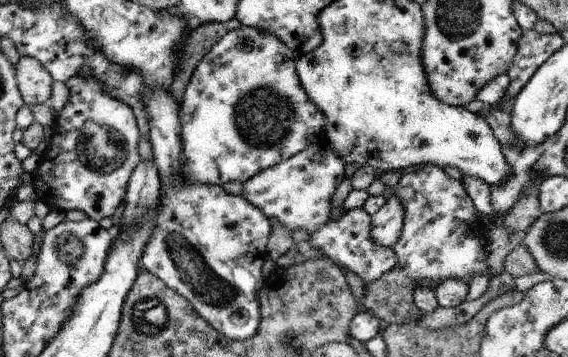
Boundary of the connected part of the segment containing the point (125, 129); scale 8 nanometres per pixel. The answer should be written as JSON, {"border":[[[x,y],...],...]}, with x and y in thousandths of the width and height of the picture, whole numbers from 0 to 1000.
{"border":[[[130,213],[116,230],[121,252],[120,286],[99,319],[97,347],[83,389],[85,409],[72,437],[63,476],[55,482],[56,518],[67,563],[77,566],[93,588],[141,594],[146,608],[158,608],[174,622],[187,605],[195,608],[218,560],[232,482],[239,476],[248,437],[243,398],[248,381],[243,328],[225,291],[194,269],[183,235],[165,213]]]}

